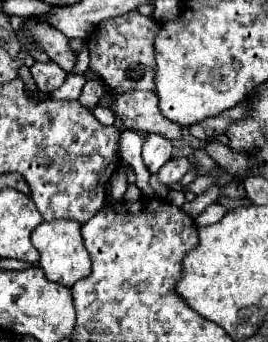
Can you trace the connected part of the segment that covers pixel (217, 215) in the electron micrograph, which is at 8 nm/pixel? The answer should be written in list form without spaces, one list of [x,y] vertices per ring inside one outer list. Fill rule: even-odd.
[[[214,202],[207,206],[204,211],[195,218],[195,223],[198,226],[211,225],[220,221],[225,213],[226,209],[218,202]]]

